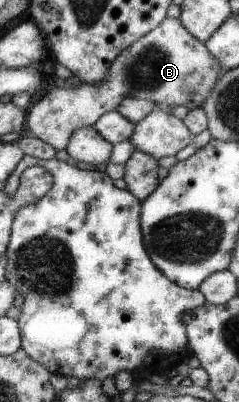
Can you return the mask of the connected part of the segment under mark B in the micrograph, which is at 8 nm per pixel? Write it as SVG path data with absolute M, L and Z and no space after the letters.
M166 16L155 28L122 48L100 81L66 87L49 83L26 110L25 126L56 151L63 150L73 131L92 126L102 114L115 111L123 99L145 99L165 109L200 107L223 72L203 41L191 35L179 18Z

